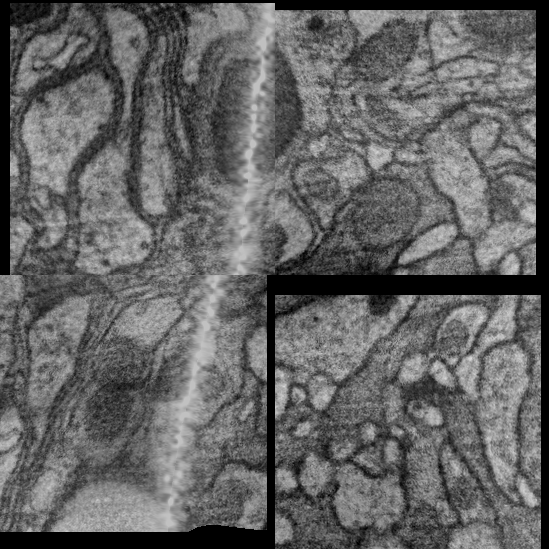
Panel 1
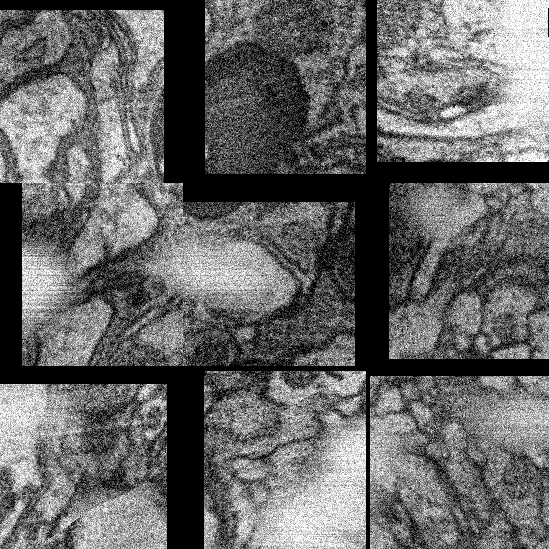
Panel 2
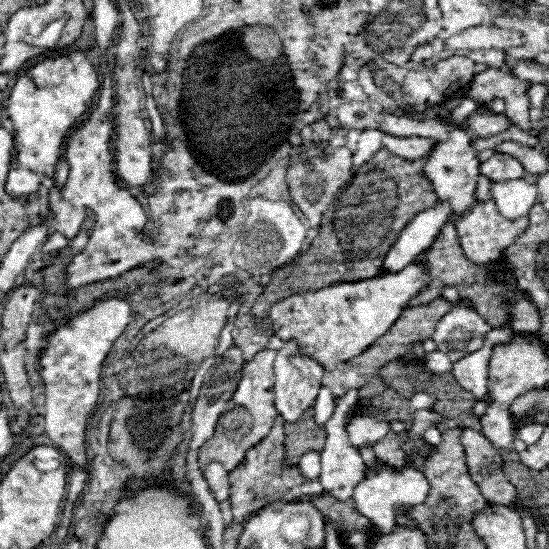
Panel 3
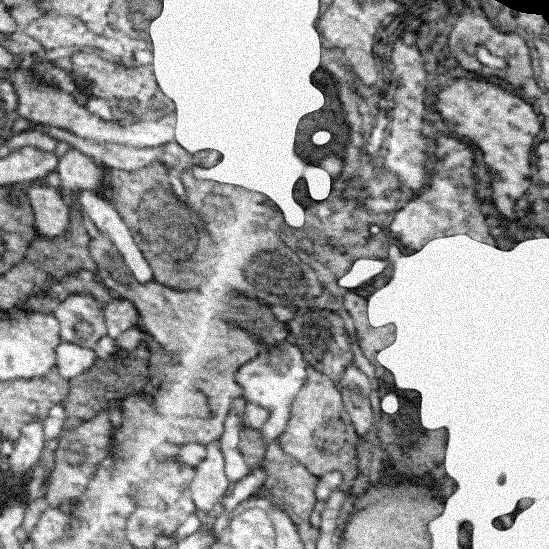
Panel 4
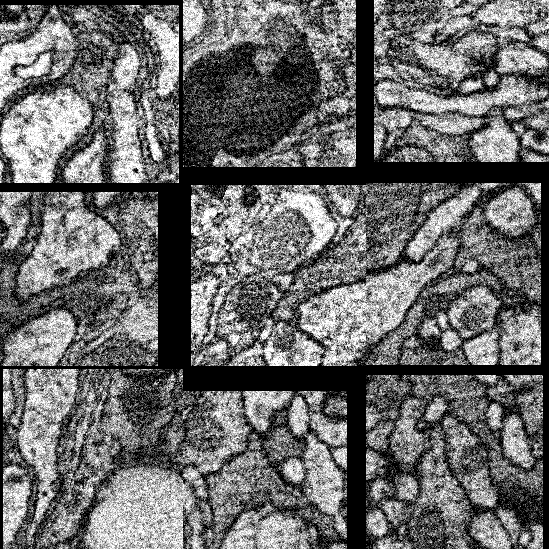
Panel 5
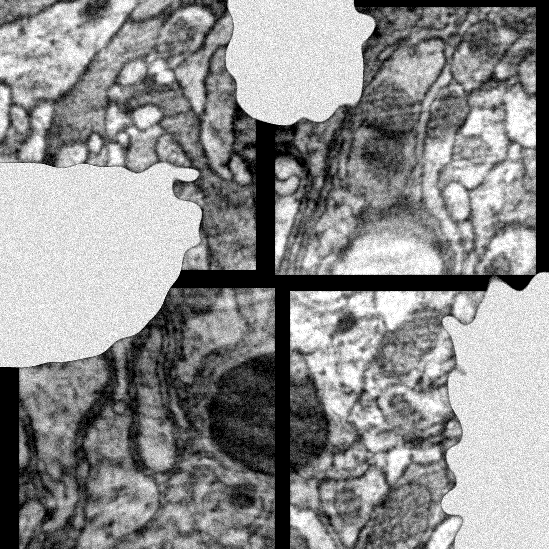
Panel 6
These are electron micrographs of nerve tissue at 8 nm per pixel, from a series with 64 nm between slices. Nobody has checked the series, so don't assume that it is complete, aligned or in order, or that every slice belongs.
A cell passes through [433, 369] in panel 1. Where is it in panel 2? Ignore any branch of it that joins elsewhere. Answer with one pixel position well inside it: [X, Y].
[480, 345]

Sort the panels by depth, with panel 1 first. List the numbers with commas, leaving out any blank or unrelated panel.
1, 6, 3, 5, 4, 2

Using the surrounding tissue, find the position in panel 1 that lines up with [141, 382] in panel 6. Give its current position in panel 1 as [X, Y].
[146, 100]

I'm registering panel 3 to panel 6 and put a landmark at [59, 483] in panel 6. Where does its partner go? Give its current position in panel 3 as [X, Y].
[65, 204]

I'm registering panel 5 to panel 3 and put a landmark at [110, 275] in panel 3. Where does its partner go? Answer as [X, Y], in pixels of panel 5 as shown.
[56, 284]

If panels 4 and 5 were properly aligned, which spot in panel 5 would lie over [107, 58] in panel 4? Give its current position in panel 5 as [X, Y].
[465, 37]

